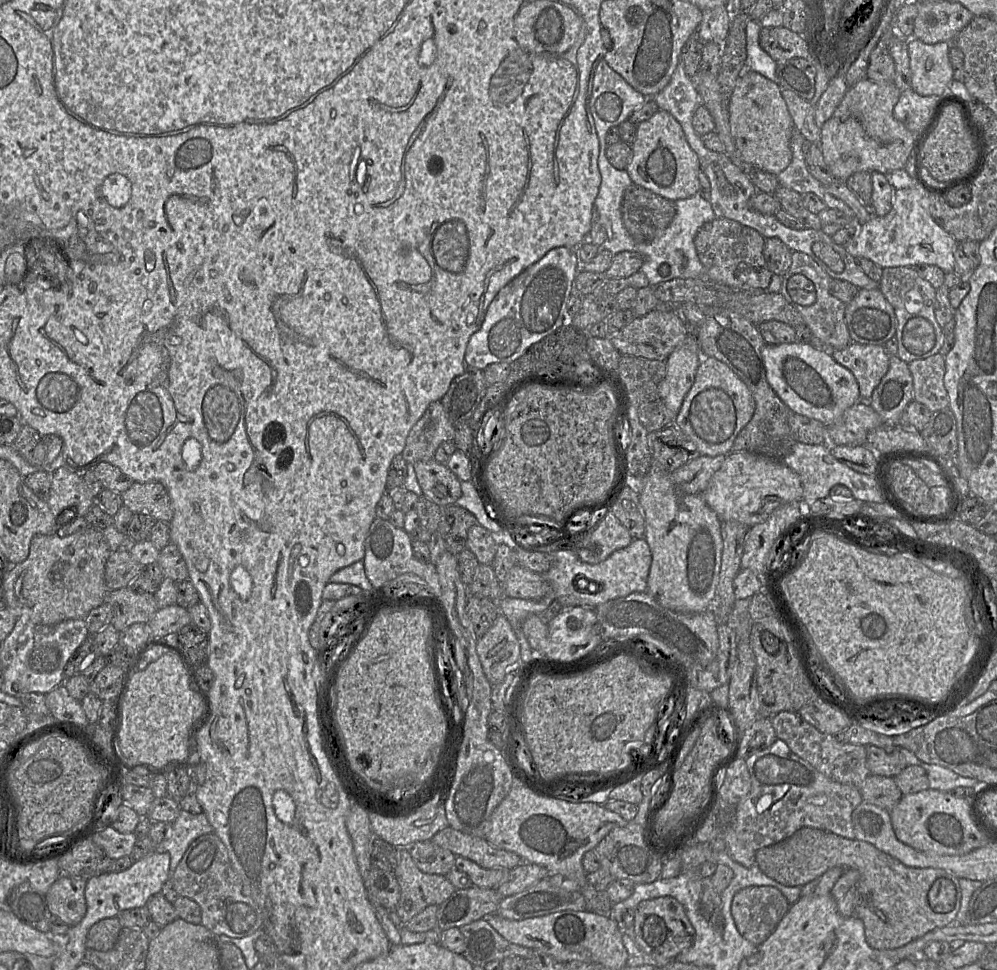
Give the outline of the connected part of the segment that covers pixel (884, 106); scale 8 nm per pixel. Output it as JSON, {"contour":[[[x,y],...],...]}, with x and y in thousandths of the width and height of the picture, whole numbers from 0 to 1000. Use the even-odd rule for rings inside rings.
{"contour":[[[871,80],[850,92],[835,121],[822,132],[822,152],[826,165],[838,184],[849,188],[854,180],[860,177],[892,179],[908,174],[914,159],[917,161],[920,144],[917,143],[917,137],[897,120],[897,111],[904,96],[897,85],[878,85]]]}

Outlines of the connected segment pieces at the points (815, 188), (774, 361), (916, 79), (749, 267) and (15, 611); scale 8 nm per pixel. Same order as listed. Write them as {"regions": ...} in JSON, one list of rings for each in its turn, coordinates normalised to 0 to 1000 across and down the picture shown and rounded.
{"regions":[[[[796,130],[793,141],[794,165],[790,172],[779,180],[781,191],[801,200],[815,199],[828,210],[829,214],[843,216],[857,225],[856,216],[848,208],[830,199],[827,192],[810,176],[805,157],[807,145],[802,135]]],[[[796,353],[781,356],[767,355],[763,365],[771,397],[793,424],[818,432],[830,439],[840,434],[851,421],[865,413],[862,396],[857,386],[839,373],[835,364],[820,361],[811,354]]],[[[914,39],[911,43],[915,92],[924,99],[941,99],[940,103],[948,101],[954,96],[953,88],[956,84],[956,70],[952,62],[954,44],[941,43],[929,45],[922,40]]],[[[717,225],[699,238],[696,252],[709,288],[740,299],[768,299],[775,281],[766,266],[767,245],[757,236],[730,225]]],[[[89,543],[60,554],[35,552],[26,577],[11,582],[2,600],[6,627],[16,637],[27,636],[36,644],[56,644],[64,639],[83,638],[105,621],[108,610],[105,585],[112,570],[102,548]]]]}

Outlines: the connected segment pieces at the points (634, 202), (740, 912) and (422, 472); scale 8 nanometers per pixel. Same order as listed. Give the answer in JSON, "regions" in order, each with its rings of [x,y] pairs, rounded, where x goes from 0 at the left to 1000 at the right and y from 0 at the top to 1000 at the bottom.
{"regions":[[[[634,189],[623,210],[624,227],[636,248],[650,248],[662,243],[678,221],[677,207],[668,205]]],[[[753,913],[742,918],[735,928],[735,944],[742,963],[761,976],[778,959],[794,932],[774,913]]],[[[432,472],[417,475],[414,480],[427,513],[441,523],[457,520],[463,510],[461,495],[447,478]]]]}

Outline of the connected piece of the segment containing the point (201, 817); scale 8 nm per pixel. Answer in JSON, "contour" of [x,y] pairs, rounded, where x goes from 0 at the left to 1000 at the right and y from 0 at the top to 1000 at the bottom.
{"contour":[[[181,836],[180,841],[172,849],[170,863],[156,872],[156,878],[171,880],[171,904],[176,898],[190,871],[199,863],[214,858],[206,838],[193,839]]]}

